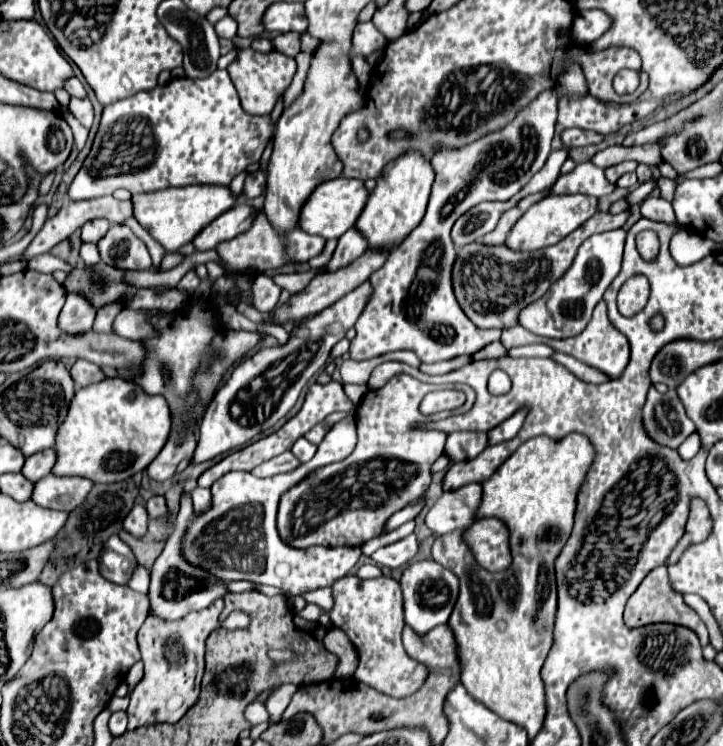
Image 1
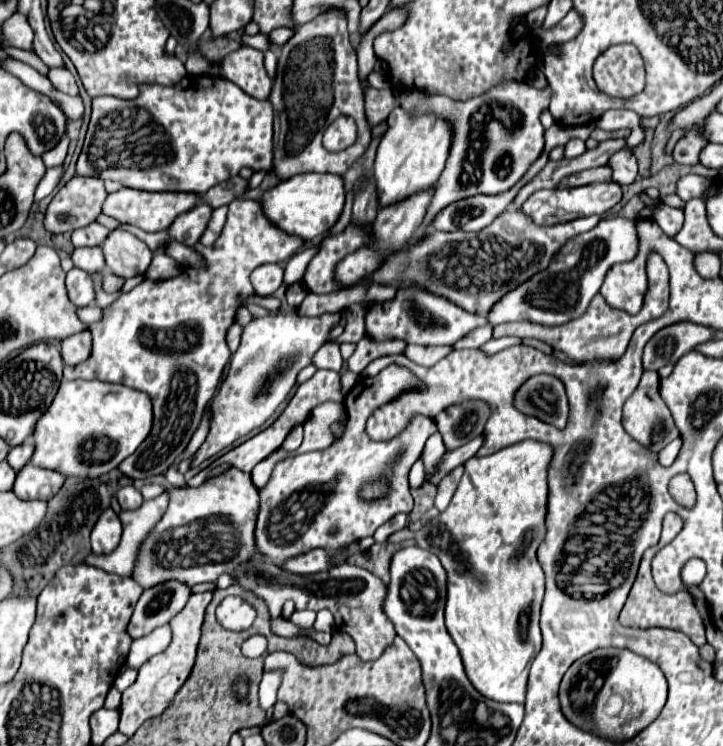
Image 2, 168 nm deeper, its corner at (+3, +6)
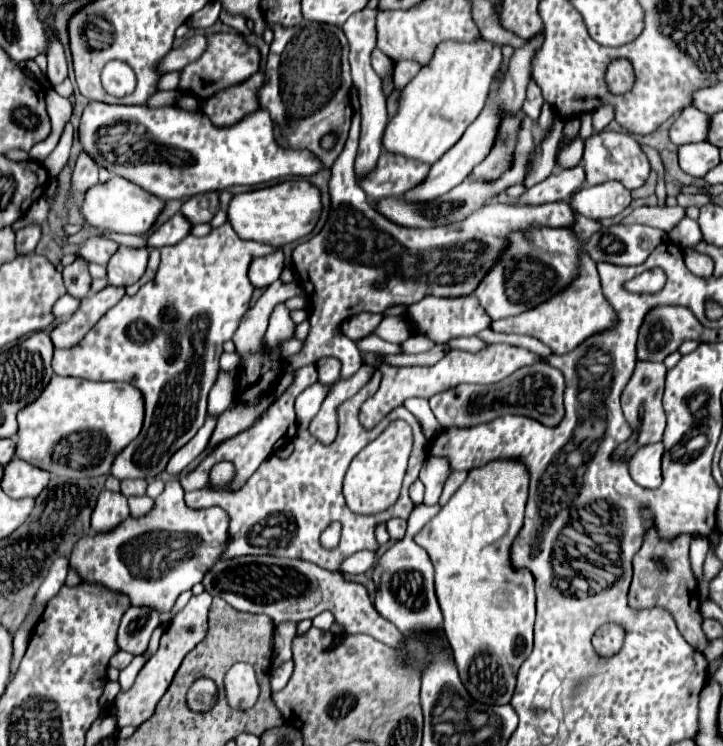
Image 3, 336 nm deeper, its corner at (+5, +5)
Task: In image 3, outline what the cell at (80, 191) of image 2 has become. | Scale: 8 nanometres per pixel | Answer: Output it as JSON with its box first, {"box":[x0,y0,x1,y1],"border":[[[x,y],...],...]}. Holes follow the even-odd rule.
{"box":[72,150,98,192],"border":[[[82,150],[76,160],[76,168],[74,168],[74,176],[72,176],[72,190],[86,192],[88,186],[94,186],[96,182],[98,182],[98,166],[96,166],[94,158],[86,150]]]}

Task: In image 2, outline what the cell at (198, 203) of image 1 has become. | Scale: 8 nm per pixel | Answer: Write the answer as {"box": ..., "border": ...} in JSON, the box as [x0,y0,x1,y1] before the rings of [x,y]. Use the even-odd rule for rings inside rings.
{"box":[104,187,200,231],"border":[[[122,187],[116,193],[110,193],[104,201],[104,213],[128,223],[128,225],[136,225],[144,231],[166,231],[174,219],[182,213],[188,213],[190,209],[194,209],[200,203],[200,195],[198,193],[172,193],[172,191],[158,191],[158,193],[150,193],[150,191],[140,191],[140,189],[128,189]]]}

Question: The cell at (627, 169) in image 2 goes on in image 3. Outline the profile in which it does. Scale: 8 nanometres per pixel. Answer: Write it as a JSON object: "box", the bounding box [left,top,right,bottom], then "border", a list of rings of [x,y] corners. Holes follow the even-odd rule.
{"box":[584,132,650,190],"border":[[[594,132],[588,140],[584,140],[584,172],[586,172],[586,184],[596,186],[608,180],[622,182],[628,190],[640,188],[648,176],[650,176],[650,162],[638,142],[628,132]]]}

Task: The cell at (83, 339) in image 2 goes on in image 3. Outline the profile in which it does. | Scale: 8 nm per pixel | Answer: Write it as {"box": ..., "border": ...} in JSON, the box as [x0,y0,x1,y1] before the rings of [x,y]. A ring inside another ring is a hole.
{"box":[50,286,124,348],"border":[[[106,286],[98,294],[90,294],[80,302],[80,308],[74,312],[74,316],[66,322],[56,324],[56,328],[50,332],[50,338],[56,348],[70,348],[76,342],[80,342],[88,330],[106,314],[108,308],[118,304],[124,296],[124,288],[118,286]]]}

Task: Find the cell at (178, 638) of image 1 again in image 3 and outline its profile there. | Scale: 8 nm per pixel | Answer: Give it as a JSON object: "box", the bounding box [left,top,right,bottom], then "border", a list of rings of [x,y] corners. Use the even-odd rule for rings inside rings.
{"box":[106,592,212,728],"border":[[[202,592],[200,596],[192,596],[190,602],[174,616],[174,620],[170,622],[170,626],[166,628],[166,632],[162,634],[158,652],[138,672],[136,682],[132,684],[132,688],[126,690],[126,692],[120,692],[116,696],[116,700],[106,708],[106,714],[116,716],[120,728],[124,728],[124,726],[138,728],[142,722],[146,722],[152,716],[158,700],[168,690],[168,686],[170,686],[170,682],[172,682],[178,666],[182,664],[184,656],[206,636],[206,630],[208,630],[208,608],[210,608],[210,604],[212,604],[212,596],[208,592]]]}

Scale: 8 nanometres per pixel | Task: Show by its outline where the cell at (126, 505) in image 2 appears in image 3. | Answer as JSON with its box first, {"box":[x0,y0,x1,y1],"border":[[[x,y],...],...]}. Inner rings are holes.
{"box":[120,478,148,496],"border":[[[138,478],[138,480],[122,480],[120,482],[122,484],[122,492],[124,492],[124,496],[144,496],[146,494],[146,486],[148,486],[148,482],[146,480],[142,480],[142,478]]]}

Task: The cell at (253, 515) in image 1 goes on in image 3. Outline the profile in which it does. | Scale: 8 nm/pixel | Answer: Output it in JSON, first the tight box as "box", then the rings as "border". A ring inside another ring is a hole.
{"box":[70,478,228,612],"border":[[[176,478],[166,482],[164,492],[154,500],[154,506],[148,514],[134,518],[128,516],[122,524],[118,524],[110,532],[84,536],[76,542],[72,556],[70,556],[70,568],[80,576],[82,582],[88,584],[100,584],[116,594],[126,594],[130,598],[130,606],[138,608],[152,608],[160,612],[170,612],[176,598],[192,590],[194,584],[202,582],[204,574],[216,564],[220,550],[224,550],[224,544],[228,540],[228,514],[214,506],[204,510],[192,510],[184,504],[184,490]]]}

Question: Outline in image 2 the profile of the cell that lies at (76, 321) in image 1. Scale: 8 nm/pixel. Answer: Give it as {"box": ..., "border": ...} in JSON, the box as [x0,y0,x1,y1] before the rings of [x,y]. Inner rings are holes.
{"box":[66,267,94,307],"border":[[[74,267],[66,275],[66,289],[68,289],[68,299],[76,307],[88,307],[94,303],[94,287],[92,287],[92,279],[86,271]]]}

